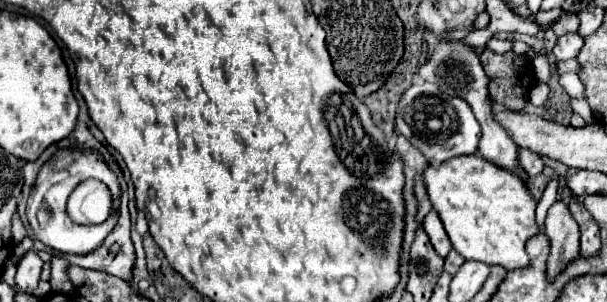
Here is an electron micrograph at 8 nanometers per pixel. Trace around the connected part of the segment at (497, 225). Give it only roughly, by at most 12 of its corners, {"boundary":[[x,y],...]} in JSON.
{"boundary":[[476,154],[422,176],[460,256],[528,266],[536,202]]}

